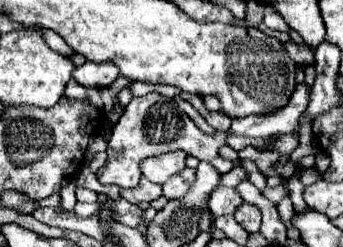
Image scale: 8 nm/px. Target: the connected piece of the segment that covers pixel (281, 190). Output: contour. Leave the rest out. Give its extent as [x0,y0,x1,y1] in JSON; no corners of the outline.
[262,186,288,204]

